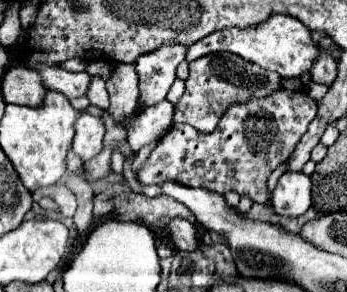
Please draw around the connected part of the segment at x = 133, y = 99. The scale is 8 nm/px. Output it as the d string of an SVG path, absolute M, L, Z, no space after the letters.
M119 64L113 70L111 80L107 80L107 92L111 96L109 112L111 116L121 120L131 120L139 102L139 80L133 64Z

